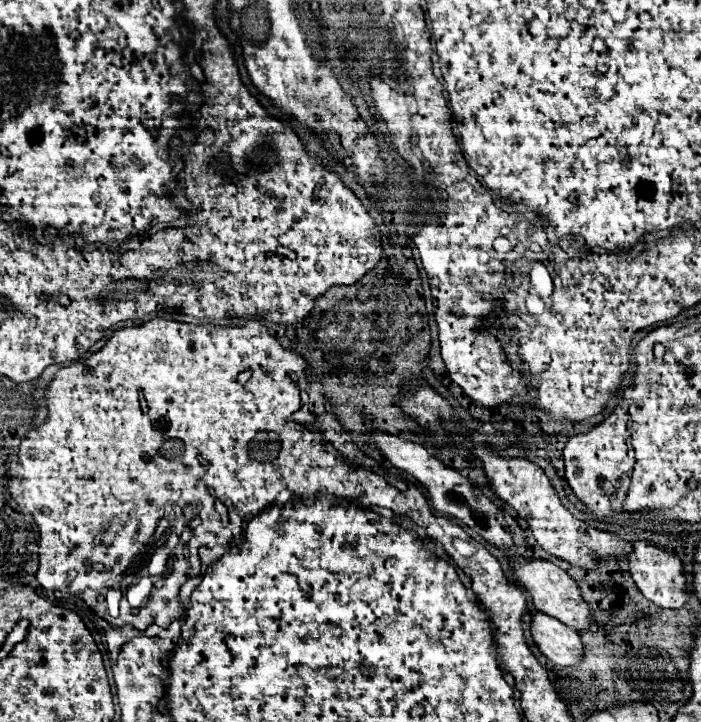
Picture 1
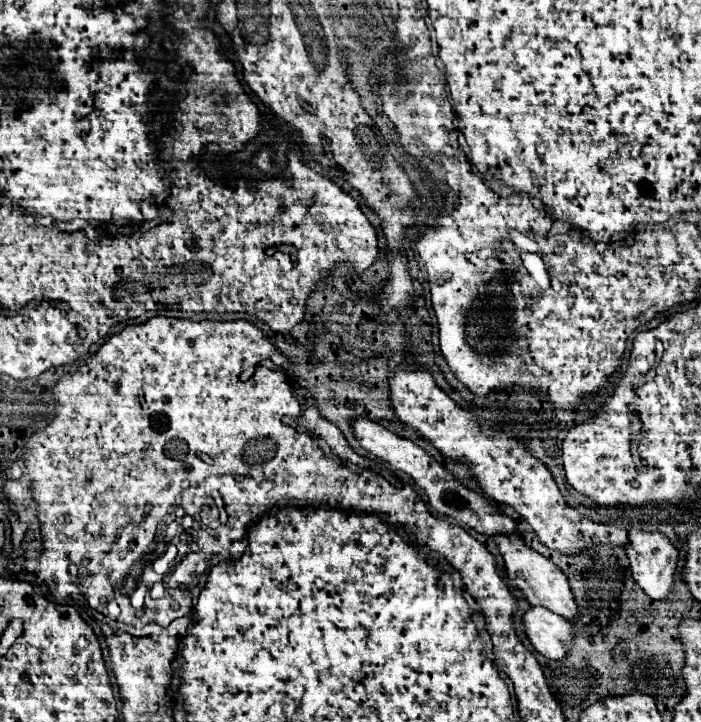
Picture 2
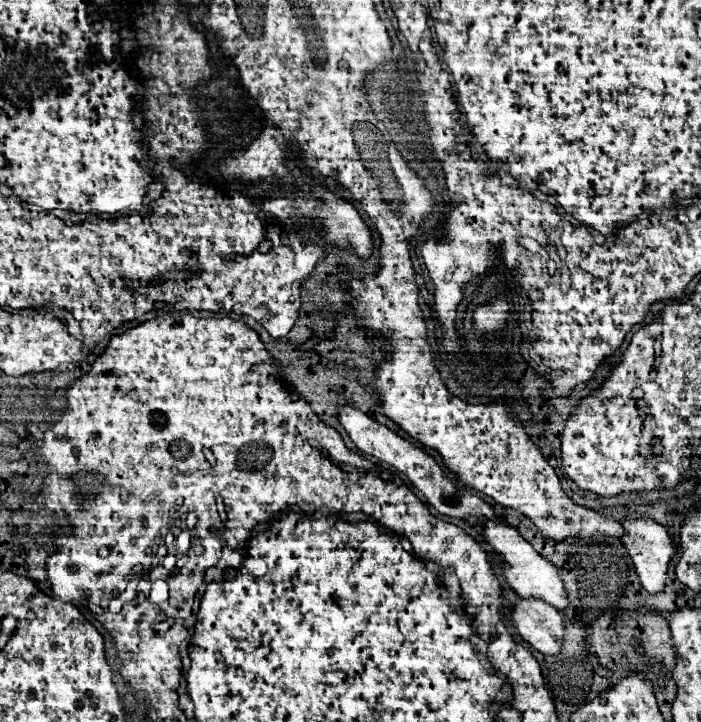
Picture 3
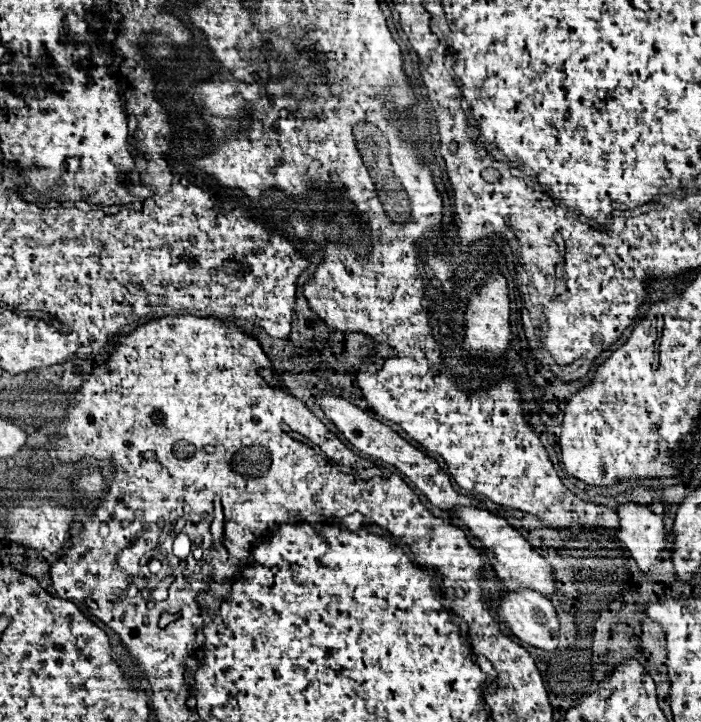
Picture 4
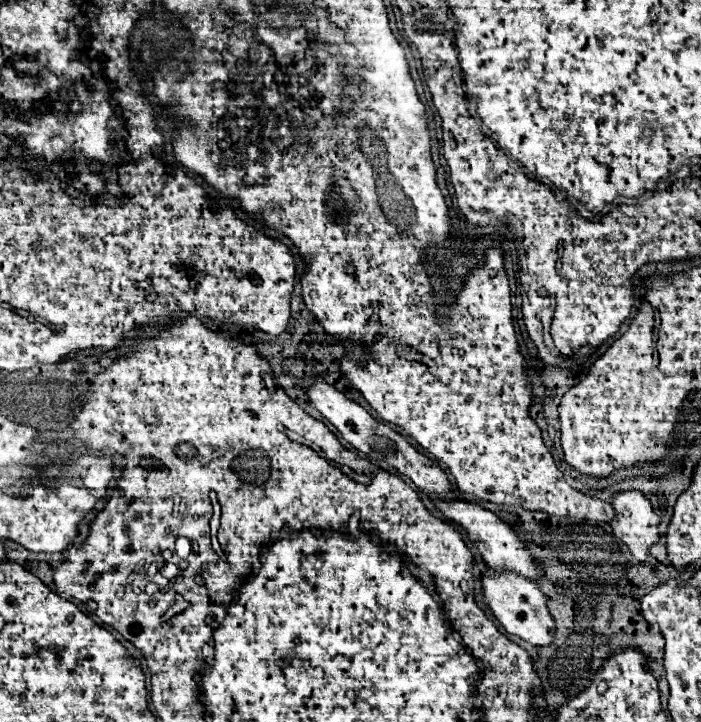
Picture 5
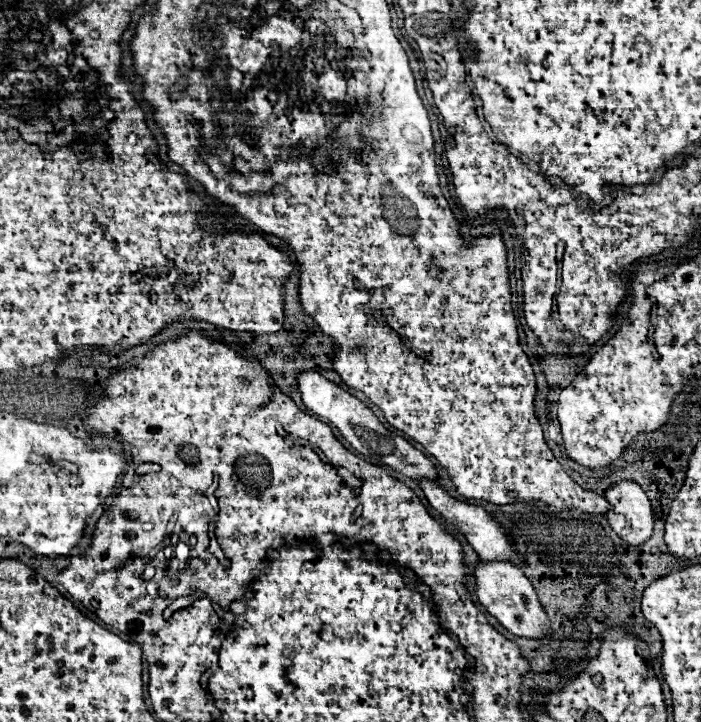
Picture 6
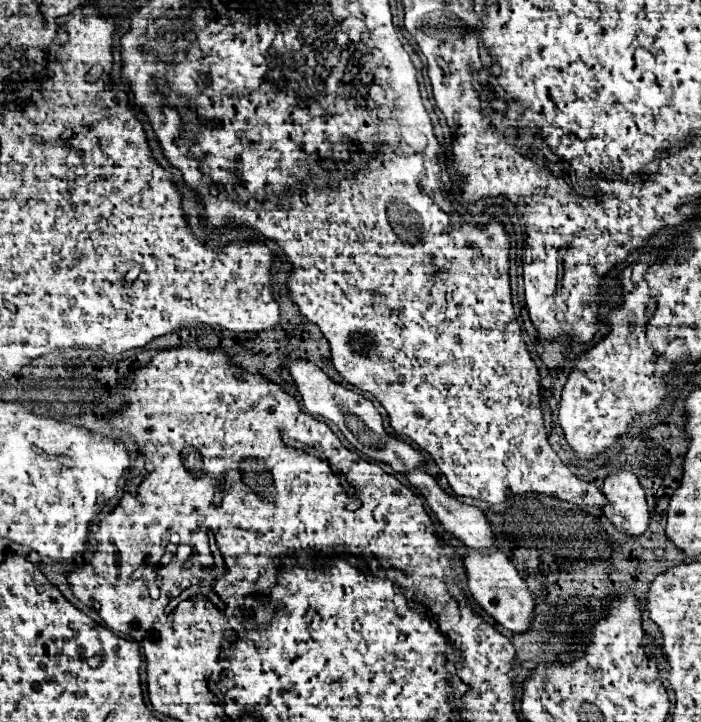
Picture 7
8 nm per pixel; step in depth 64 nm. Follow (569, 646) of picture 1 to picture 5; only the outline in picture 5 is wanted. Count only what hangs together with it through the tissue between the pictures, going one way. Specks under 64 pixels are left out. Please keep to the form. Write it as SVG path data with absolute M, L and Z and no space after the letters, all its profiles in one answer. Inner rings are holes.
M490 568L482 576L482 594L484 602L498 618L498 622L506 628L508 634L514 634L530 644L548 646L554 642L554 620L546 608L546 598L538 590L538 586L516 572L498 572Z

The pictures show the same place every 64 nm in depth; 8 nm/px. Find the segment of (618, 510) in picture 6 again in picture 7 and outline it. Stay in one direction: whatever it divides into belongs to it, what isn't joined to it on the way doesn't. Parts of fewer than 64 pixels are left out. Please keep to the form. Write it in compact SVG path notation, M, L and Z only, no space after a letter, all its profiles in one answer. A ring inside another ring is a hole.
M618 470L604 478L602 494L606 496L606 506L602 506L604 516L624 534L638 536L648 528L648 506L644 490L632 472Z

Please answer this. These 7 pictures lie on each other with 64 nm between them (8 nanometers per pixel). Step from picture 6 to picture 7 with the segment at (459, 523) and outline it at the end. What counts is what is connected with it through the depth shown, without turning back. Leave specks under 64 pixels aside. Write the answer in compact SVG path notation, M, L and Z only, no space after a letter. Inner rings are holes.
M410 470L410 472L404 472L404 476L410 480L410 484L412 484L414 488L420 490L420 494L426 498L428 506L432 508L432 512L436 514L438 522L444 526L446 532L452 532L460 542L464 542L464 544L470 546L470 548L480 548L480 550L496 550L496 548L498 548L498 546L494 544L494 534L492 534L492 530L490 530L490 524L488 524L488 520L486 520L486 516L484 516L484 512L482 512L480 508L468 506L468 504L462 504L462 502L454 500L452 496L448 496L448 494L436 484L436 480L434 480L430 474L426 474L426 472L422 472L422 470Z

